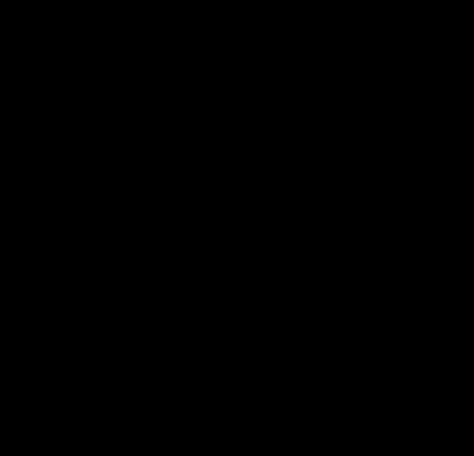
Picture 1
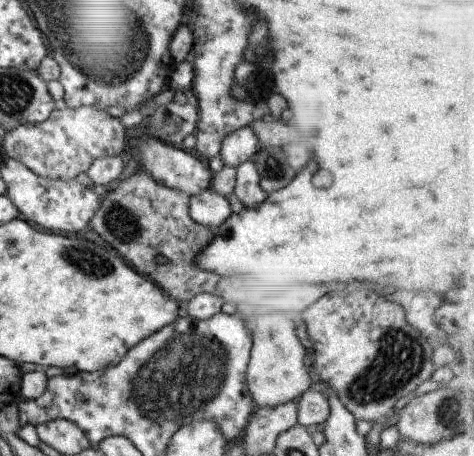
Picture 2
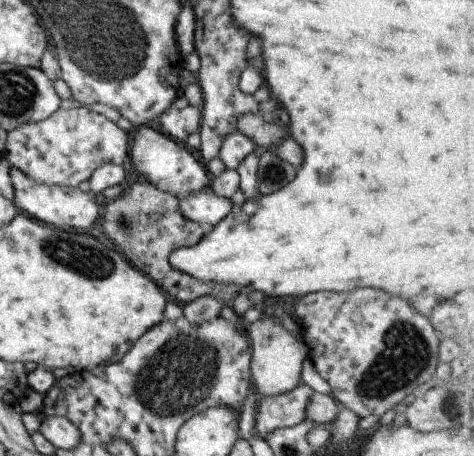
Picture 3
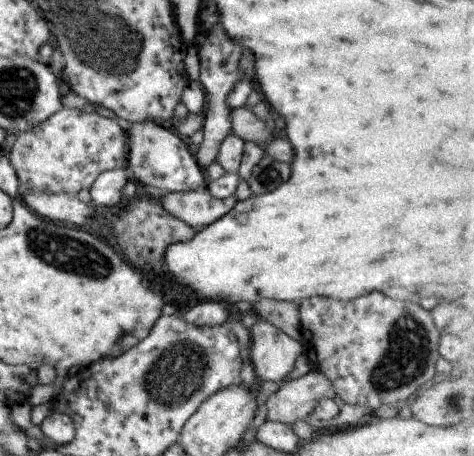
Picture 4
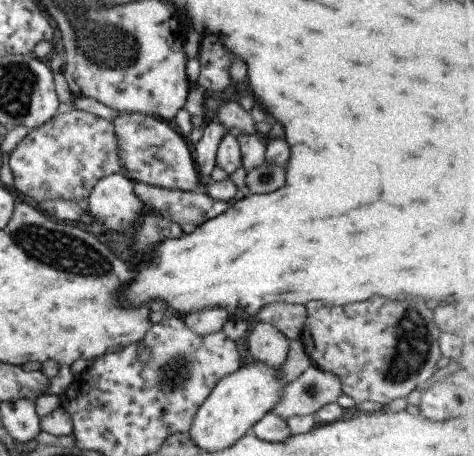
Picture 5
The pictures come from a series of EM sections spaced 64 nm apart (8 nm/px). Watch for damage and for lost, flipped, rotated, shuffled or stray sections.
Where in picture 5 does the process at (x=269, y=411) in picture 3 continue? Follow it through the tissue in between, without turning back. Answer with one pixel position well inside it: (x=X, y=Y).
(x=315, y=387)

